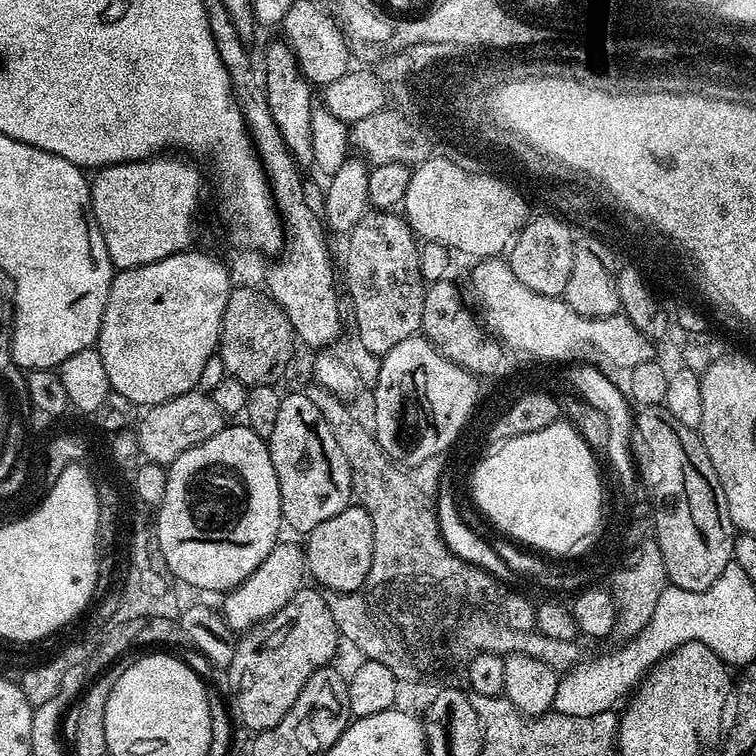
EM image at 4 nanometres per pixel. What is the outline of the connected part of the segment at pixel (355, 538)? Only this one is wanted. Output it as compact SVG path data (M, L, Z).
M349 506L342 510L342 514L334 514L334 518L326 518L322 526L314 526L314 530L307 533L308 544L303 545L304 562L309 577L317 580L315 583L328 592L360 592L368 583L370 562L374 554L374 522L370 522L370 514L359 506Z

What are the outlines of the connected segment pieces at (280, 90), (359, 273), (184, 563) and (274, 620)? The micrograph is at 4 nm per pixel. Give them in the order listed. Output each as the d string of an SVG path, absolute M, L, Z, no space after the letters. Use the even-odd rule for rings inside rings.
M287 39L272 40L264 48L264 68L262 64L262 75L264 77L264 89L266 90L266 98L270 102L270 114L274 114L274 122L278 126L278 130L282 134L282 138L286 142L288 151L296 158L301 165L311 165L312 161L312 131L310 130L310 122L314 111L314 103L312 104L313 85L300 71L300 63L296 60L296 54L292 51L291 44Z
M369 210L347 233L348 257L344 260L344 276L348 279L348 296L352 299L352 316L356 319L356 340L375 356L383 357L398 342L421 331L422 306L426 281L420 265L420 244L407 220L396 210Z
M225 426L218 434L214 434L214 438L210 438L190 450L186 450L175 462L167 465L166 498L162 498L157 511L160 513L154 516L155 538L158 551L163 554L164 564L168 568L169 573L179 583L181 580L182 583L189 584L192 588L201 588L204 592L227 594L232 589L237 588L247 576L254 574L254 570L258 570L258 566L262 566L266 554L270 554L270 550L274 550L281 539L282 517L280 515L280 495L278 494L278 474L274 474L274 462L268 453L268 445L265 437L254 434L254 430L250 430L247 426L239 427Z
M301 587L282 610L253 624L237 639L234 658L226 669L228 688L232 691L230 712L249 728L249 733L265 732L278 726L278 722L286 718L290 706L298 702L306 678L310 678L314 670L333 663L338 633L330 615L328 598L323 591L308 587Z

